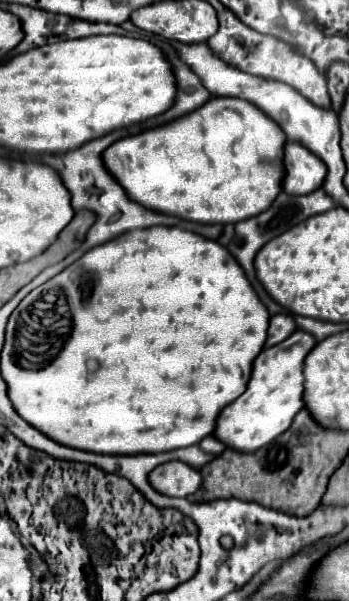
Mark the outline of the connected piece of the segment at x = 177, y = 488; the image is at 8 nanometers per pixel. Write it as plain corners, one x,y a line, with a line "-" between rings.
167,462
149,474
149,482
161,494
185,498
201,486
203,478
199,476
199,470
191,468
185,462

